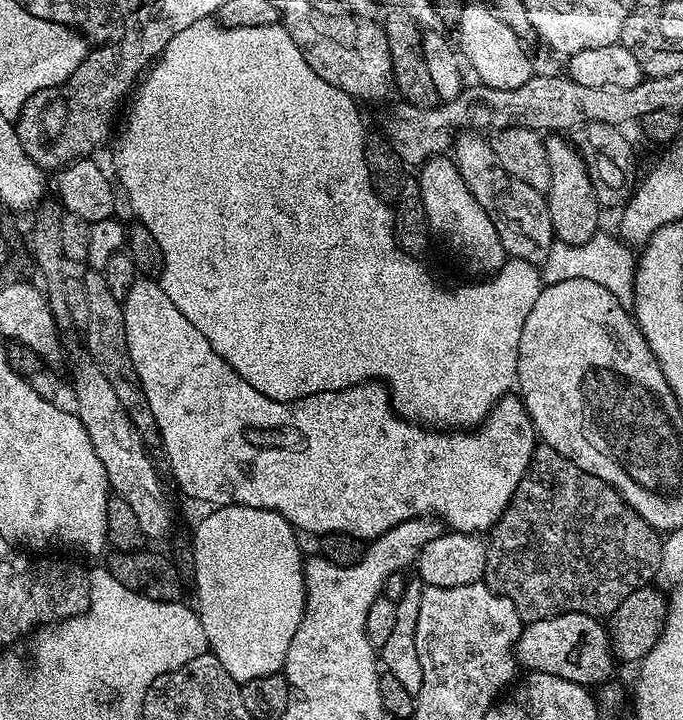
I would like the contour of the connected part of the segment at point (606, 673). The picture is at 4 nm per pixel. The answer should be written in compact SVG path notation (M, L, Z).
M567 612L525 623L514 651L519 667L528 672L554 674L558 678L566 678L566 682L585 686L600 686L613 679L614 657L608 629L597 617L581 612Z

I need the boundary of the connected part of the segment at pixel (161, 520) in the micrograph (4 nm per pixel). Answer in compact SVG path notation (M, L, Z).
M80 354L76 360L76 369L72 372L76 383L76 405L74 411L80 417L90 442L94 442L94 454L102 461L102 470L106 470L109 489L115 495L126 498L134 509L138 522L142 525L145 537L149 541L160 540L172 532L172 504L168 501L168 492L152 465L150 449L144 437L130 422L130 414L122 410L122 402L114 395L110 382L106 382L102 370L86 354Z

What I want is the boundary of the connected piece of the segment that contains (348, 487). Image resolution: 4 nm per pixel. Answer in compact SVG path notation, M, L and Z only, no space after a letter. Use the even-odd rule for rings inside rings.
M138 278L130 286L122 303L126 322L126 346L130 350L134 370L138 374L140 385L146 394L146 402L150 402L150 410L154 414L156 428L160 431L162 453L164 452L165 458L168 459L168 468L172 471L177 486L190 499L201 500L202 503L208 504L207 506L245 504L251 508L274 510L278 514L282 514L282 518L289 520L292 527L301 533L345 532L354 534L359 540L365 542L375 540L377 536L386 534L386 530L407 520L413 520L415 516L439 518L454 532L484 534L502 518L502 514L512 500L514 490L518 490L518 482L522 482L532 461L534 450L538 446L536 426L526 410L523 399L516 394L502 397L492 407L492 412L484 419L483 425L475 430L429 430L427 427L403 420L401 416L397 416L396 409L392 407L387 388L379 382L368 382L363 386L344 388L341 392L310 394L306 398L290 402L271 400L266 398L266 394L254 390L254 386L250 386L250 382L246 382L246 378L239 376L217 354L214 346L210 346L210 342L206 342L206 337L186 319L186 314L182 314L182 310L178 310L178 306L174 306L174 302L170 302L170 298L166 298L163 283L152 278Z

